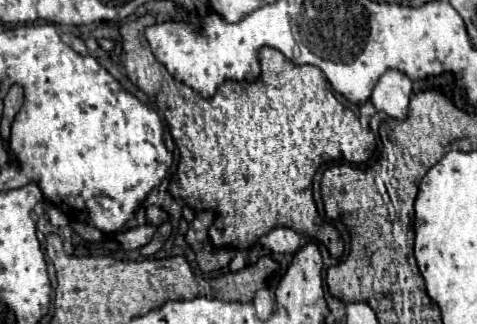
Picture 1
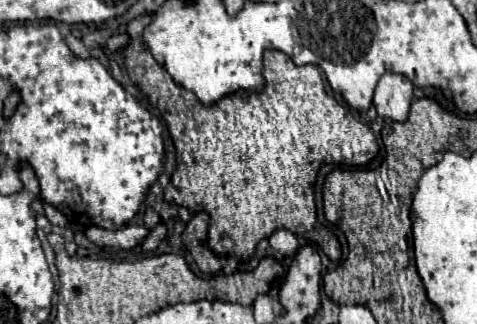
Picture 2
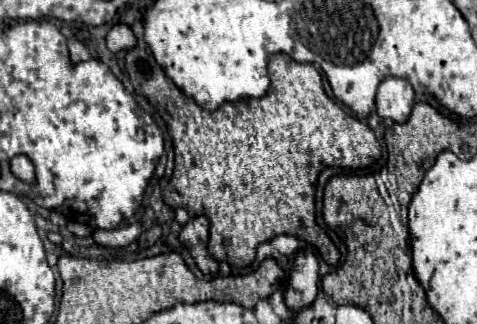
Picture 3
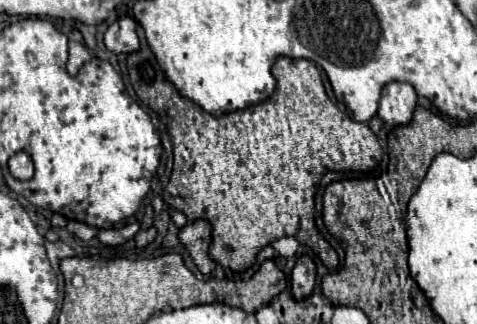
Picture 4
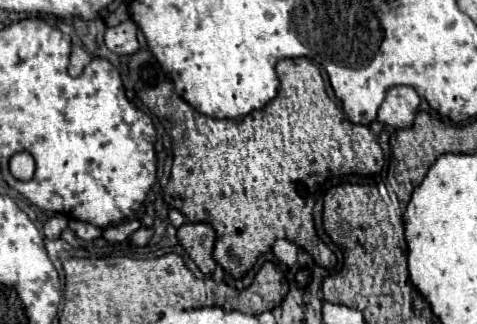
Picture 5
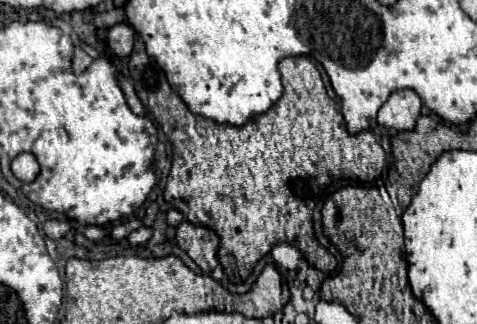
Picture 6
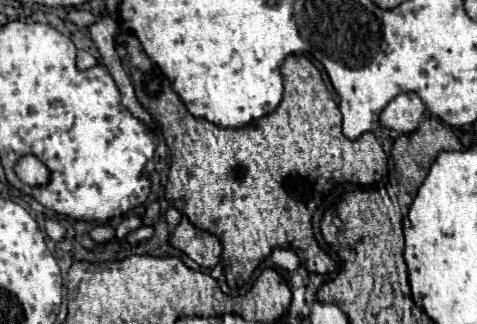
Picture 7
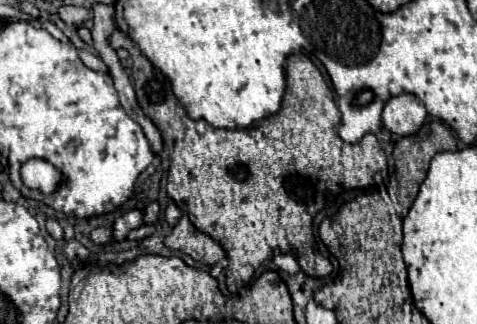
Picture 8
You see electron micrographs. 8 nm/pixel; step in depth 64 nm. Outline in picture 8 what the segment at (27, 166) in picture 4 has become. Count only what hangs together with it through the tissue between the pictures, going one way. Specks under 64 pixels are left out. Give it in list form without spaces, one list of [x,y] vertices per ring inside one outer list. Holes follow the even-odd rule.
[[[32,158],[24,166],[21,166],[20,173],[21,179],[27,187],[43,194],[50,194],[59,185],[64,184],[64,174],[56,166],[48,164],[46,160]]]

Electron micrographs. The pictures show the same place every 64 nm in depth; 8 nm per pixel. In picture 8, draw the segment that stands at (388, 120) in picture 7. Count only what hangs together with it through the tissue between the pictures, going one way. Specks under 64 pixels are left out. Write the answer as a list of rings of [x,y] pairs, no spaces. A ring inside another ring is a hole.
[[[414,94],[392,96],[384,104],[382,124],[386,130],[390,130],[398,136],[416,134],[424,126],[426,120],[428,120],[428,112]]]

